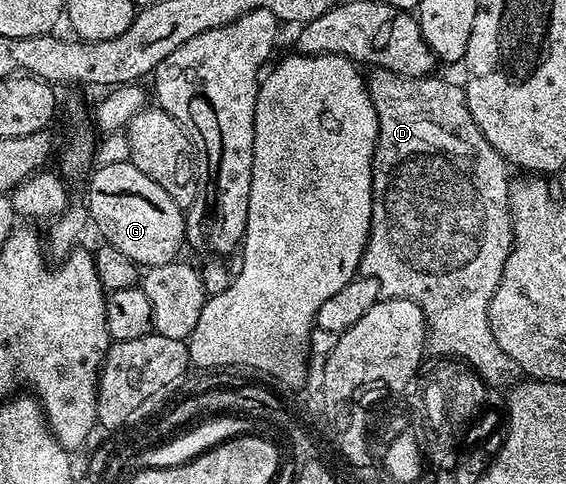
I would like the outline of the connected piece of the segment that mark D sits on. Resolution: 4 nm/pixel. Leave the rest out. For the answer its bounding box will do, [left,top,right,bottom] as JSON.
[360,71,515,385]

